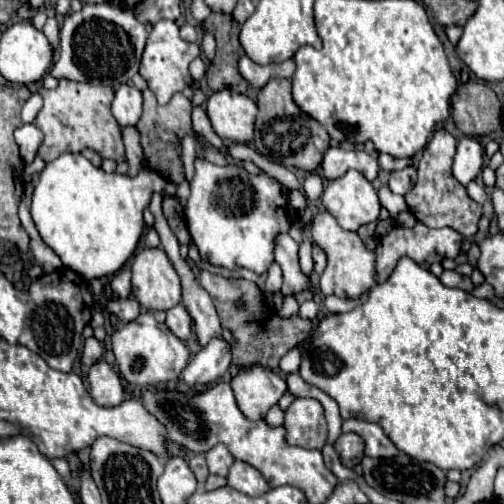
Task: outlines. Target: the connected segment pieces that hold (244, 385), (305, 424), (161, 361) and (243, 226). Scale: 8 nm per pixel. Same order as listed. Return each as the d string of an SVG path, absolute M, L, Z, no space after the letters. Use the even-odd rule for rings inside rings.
M255 364L249 368L241 368L231 378L231 388L239 410L249 420L263 420L267 410L283 396L287 384L271 368Z
M295 398L285 410L287 442L301 448L321 450L327 442L327 420L319 400Z
M141 312L135 320L127 322L123 328L117 328L111 336L111 346L117 358L119 374L127 382L141 386L151 386L157 382L179 378L179 374L189 362L187 346L179 338L175 338L165 324L159 324L149 312Z
M205 158L195 160L195 178L187 202L187 230L203 260L229 270L247 268L255 274L265 274L273 262L275 236L287 232L295 216L295 210L289 206L289 190L267 174L251 176L241 166L215 166ZM225 186L229 190L227 198L221 196ZM221 202L229 204L229 212Z

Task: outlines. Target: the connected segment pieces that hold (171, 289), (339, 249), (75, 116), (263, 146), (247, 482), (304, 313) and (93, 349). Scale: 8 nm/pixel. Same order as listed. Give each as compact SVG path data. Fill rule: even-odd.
M143 248L135 254L131 294L149 310L169 310L181 304L181 282L161 248Z
M321 212L311 222L311 238L327 254L327 268L321 274L321 280L319 280L323 296L335 294L339 298L359 298L359 296L363 296L365 292L369 292L375 286L375 250L369 250L367 244L357 236L357 232L343 230L329 212Z
M59 80L59 86L53 90L41 88L43 108L35 118L35 126L43 132L43 144L39 146L39 156L45 162L55 160L59 154L81 152L83 148L95 150L101 158L111 158L115 162L125 160L125 148L121 140L121 128L111 114L113 90L107 86L93 86L89 82L71 82Z
M271 78L257 96L257 120L255 120L255 150L269 158L271 162L283 164L287 168L295 166L301 170L315 170L321 164L323 152L329 148L329 134L323 126L305 114L291 98L291 80Z
M235 460L231 464L231 470L227 474L227 486L235 488L247 496L261 496L263 492L269 490L269 484L261 476L261 472L241 460Z
M305 300L305 302L299 306L299 316L301 316L301 318L315 320L315 318L317 318L317 312L319 312L319 306L317 306L313 300Z
M87 338L83 354L81 354L81 362L85 366L93 366L95 362L101 360L101 354L103 354L103 346L95 338Z

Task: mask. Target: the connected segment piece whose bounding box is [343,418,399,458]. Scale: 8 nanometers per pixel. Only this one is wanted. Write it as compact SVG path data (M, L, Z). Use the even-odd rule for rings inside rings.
M349 418L343 422L343 432L357 432L365 440L367 456L371 458L393 458L395 454L399 454L399 450L385 436L379 424L373 424L361 418Z

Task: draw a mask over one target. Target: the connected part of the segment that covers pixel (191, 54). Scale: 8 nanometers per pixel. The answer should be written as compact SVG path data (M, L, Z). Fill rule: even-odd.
M159 20L153 26L153 32L149 34L139 74L147 80L149 88L155 92L155 96L157 96L157 90L181 90L183 88L181 80L185 80L185 86L191 84L191 78L183 78L183 76L191 76L189 74L189 64L199 54L201 54L201 50L199 50L197 44L185 42L179 36L179 26L175 22L171 22L171 20ZM153 76L159 76L159 78L153 78Z

